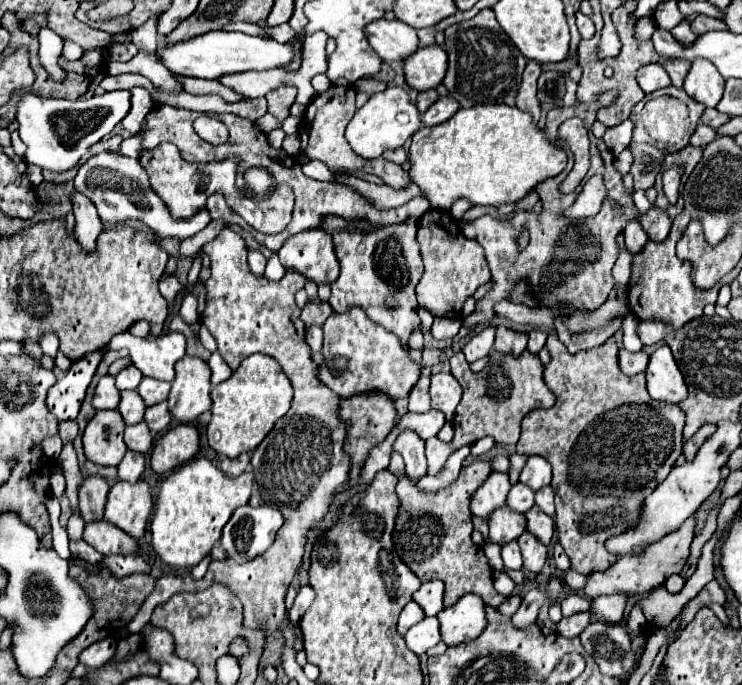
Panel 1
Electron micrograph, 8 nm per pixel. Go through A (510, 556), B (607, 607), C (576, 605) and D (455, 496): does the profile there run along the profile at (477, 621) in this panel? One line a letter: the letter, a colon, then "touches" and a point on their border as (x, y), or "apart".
A: apart
B: apart
C: apart
D: touches (468, 593)

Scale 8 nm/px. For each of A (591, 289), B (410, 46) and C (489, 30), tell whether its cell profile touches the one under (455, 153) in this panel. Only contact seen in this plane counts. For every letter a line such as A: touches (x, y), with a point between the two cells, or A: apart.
A: touches (553, 176)
B: apart
C: touches (487, 103)

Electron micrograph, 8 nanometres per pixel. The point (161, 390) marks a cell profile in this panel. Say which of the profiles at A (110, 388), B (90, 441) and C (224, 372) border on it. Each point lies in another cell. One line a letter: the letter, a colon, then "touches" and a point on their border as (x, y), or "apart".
A: apart
B: apart
C: apart

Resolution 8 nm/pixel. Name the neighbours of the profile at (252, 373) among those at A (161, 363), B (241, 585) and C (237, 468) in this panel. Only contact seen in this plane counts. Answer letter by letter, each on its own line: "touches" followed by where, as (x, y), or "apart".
A: apart
B: touches (287, 377)
C: touches (237, 456)

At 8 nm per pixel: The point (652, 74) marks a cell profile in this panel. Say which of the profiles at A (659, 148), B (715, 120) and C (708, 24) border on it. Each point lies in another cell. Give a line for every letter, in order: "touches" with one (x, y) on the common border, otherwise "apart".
A: touches (657, 89)
B: apart
C: apart

